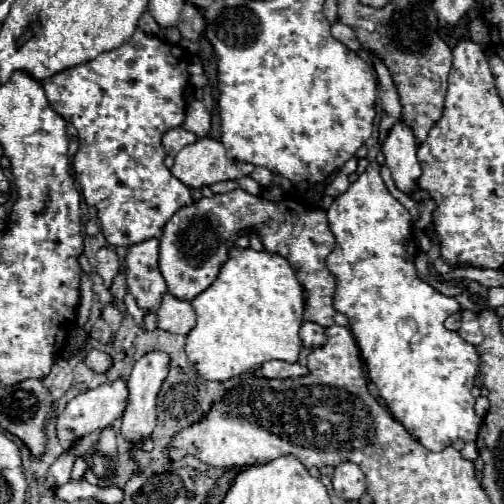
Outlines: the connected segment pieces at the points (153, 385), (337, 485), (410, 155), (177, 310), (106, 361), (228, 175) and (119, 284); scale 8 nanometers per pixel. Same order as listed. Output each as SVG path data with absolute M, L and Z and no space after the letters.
M148 352L132 368L132 374L128 378L128 390L130 390L128 408L122 416L122 434L132 442L132 446L148 438L156 426L156 396L162 388L162 382L168 376L168 366L170 366L170 358L166 352Z
M344 462L336 466L332 474L332 486L336 496L344 500L358 500L366 492L366 478L356 464Z
M398 122L392 132L388 132L388 138L382 146L386 166L392 172L392 180L396 188L404 194L412 194L418 190L418 178L422 172L420 162L416 158L416 150L416 138L404 122Z
M164 294L164 300L156 316L158 316L158 328L172 334L188 334L196 324L196 314L190 302L180 300L172 294Z
M92 350L92 352L88 352L86 362L88 362L88 366L90 366L94 372L106 372L106 370L110 368L110 364L112 364L112 358L110 358L106 352Z
M206 136L184 146L176 154L172 174L190 188L202 188L222 180L238 180L252 174L252 170L252 164L230 160L224 152L224 146Z
M118 274L114 278L114 284L112 284L110 292L112 292L112 296L114 296L116 302L122 302L124 300L124 296L126 296L126 278L124 278L124 274Z

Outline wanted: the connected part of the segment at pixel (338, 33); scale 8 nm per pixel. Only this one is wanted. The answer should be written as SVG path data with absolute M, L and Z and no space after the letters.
M336 22L336 24L332 24L332 36L336 38L336 40L340 40L344 46L348 46L350 50L360 50L360 42L358 42L358 38L356 38L356 34L354 34L354 30L350 28L350 26L346 26L346 24L342 24L342 22Z

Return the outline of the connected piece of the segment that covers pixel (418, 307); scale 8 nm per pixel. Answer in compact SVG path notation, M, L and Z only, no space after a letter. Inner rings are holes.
M370 162L368 168L358 176L358 180L352 182L344 194L340 194L340 196L334 198L332 206L328 208L328 224L330 224L330 230L332 230L334 236L336 236L336 246L334 246L334 250L330 252L330 256L326 258L328 270L336 276L334 308L336 308L338 312L342 312L342 314L348 316L348 320L350 320L350 330L352 330L352 334L354 334L354 338L356 338L356 344L358 344L358 348L360 348L360 354L362 354L362 358L364 358L364 362L366 362L366 366L368 366L368 376L370 376L370 380L376 384L376 388L378 388L382 400L386 402L388 410L392 412L392 416L394 416L396 420L400 420L400 422L404 424L404 428L406 428L422 446L426 446L426 448L432 450L432 452L442 452L444 448L448 448L448 446L450 446L452 442L456 442L456 440L474 442L476 436L478 436L480 424L482 424L482 418L478 418L476 412L474 412L474 396L470 394L472 388L474 388L474 378L476 378L476 374L478 374L478 354L476 354L476 348L474 348L472 344L464 342L456 332L450 332L450 330L444 328L444 320L446 320L450 314L460 312L462 308L460 308L460 304L458 304L456 298L444 296L444 294L436 292L430 284L426 284L424 280L418 278L416 268L414 268L414 256L416 256L418 248L416 248L416 242L414 242L414 236L412 236L410 214L408 214L408 210L388 192L386 184L384 184L382 178L380 178L380 164L378 164L378 162Z

